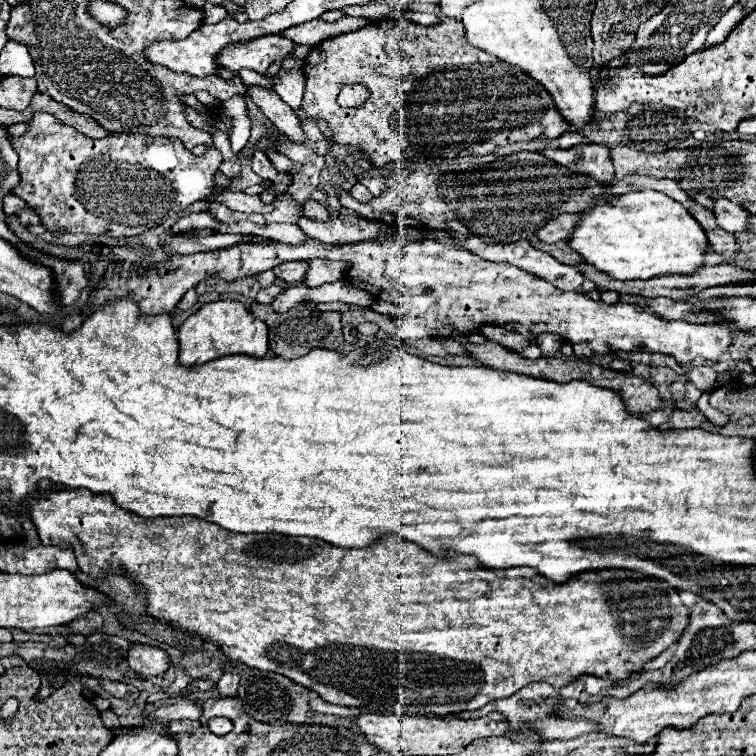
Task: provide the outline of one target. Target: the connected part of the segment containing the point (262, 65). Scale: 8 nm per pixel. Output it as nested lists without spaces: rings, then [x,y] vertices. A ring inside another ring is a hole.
[[[263,36],[253,38],[245,44],[227,44],[217,54],[217,64],[231,72],[239,72],[241,68],[251,68],[259,74],[265,74],[273,60],[283,60],[295,48],[295,42],[285,40],[283,36]]]

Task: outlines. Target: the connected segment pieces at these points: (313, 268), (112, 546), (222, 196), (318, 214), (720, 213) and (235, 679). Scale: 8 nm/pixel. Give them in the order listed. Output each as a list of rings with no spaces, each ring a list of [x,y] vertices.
[[[309,260],[305,286],[317,288],[321,284],[331,284],[337,280],[347,278],[347,266],[343,262],[331,262],[331,260]]]
[[[35,488],[15,510],[19,516],[27,510],[29,520],[35,524],[37,534],[41,538],[43,546],[57,546],[57,548],[71,548],[77,556],[79,568],[93,576],[101,578],[103,572],[107,574],[119,574],[123,572],[137,584],[141,584],[147,592],[147,614],[153,616],[161,624],[171,624],[173,628],[179,628],[187,634],[197,634],[205,642],[217,644],[223,654],[233,660],[241,662],[249,668],[265,670],[265,672],[277,672],[305,688],[315,690],[325,702],[333,702],[339,706],[363,706],[377,714],[391,714],[393,710],[399,714],[413,714],[413,716],[447,716],[463,710],[477,710],[483,708],[491,700],[509,698],[523,686],[531,682],[547,682],[553,688],[561,688],[575,678],[583,674],[593,674],[597,678],[609,678],[613,682],[625,680],[633,672],[641,672],[643,664],[657,658],[663,650],[667,650],[673,642],[679,640],[687,618],[681,618],[681,614],[675,614],[671,624],[667,624],[665,634],[655,638],[645,648],[635,648],[635,644],[621,634],[621,628],[615,620],[615,608],[613,602],[603,596],[605,582],[601,578],[595,578],[593,582],[581,580],[575,576],[573,580],[567,580],[565,584],[553,584],[549,587],[549,581],[543,575],[537,576],[537,571],[529,567],[515,567],[505,572],[485,569],[473,556],[457,556],[451,554],[447,558],[439,558],[433,552],[421,550],[421,546],[403,540],[397,534],[387,534],[379,540],[375,540],[369,548],[349,548],[341,550],[339,546],[327,544],[317,538],[293,538],[293,536],[281,536],[281,534],[233,534],[213,522],[205,522],[193,516],[183,518],[151,518],[145,520],[133,512],[125,512],[119,508],[109,494],[91,494],[89,490],[39,490]]]
[[[217,190],[213,192],[213,196],[209,196],[207,202],[219,202],[225,204],[229,210],[239,210],[239,212],[267,214],[273,210],[273,204],[263,204],[259,196],[249,196],[245,192],[231,192],[231,190]]]
[[[307,200],[307,202],[303,204],[303,208],[305,208],[305,216],[307,216],[307,218],[311,218],[311,220],[327,222],[327,218],[329,218],[327,208],[325,208],[325,206],[321,206],[321,204],[317,204],[315,200]]]
[[[715,200],[713,212],[715,212],[717,224],[727,232],[747,232],[751,214],[739,208],[739,204],[733,204],[729,200]]]
[[[225,672],[221,676],[221,680],[217,682],[217,692],[219,692],[221,698],[235,696],[237,694],[237,686],[239,686],[239,676],[235,672]]]

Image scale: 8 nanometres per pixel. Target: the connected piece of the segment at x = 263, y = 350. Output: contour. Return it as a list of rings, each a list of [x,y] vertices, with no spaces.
[[[217,300],[203,304],[195,314],[191,314],[179,328],[179,362],[183,366],[203,364],[229,354],[247,354],[247,356],[265,356],[269,350],[267,326],[255,318],[241,302],[237,300]]]

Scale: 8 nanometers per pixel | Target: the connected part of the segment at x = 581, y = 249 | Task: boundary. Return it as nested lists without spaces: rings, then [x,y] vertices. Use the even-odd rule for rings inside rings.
[[[635,190],[635,192],[627,192],[627,194],[621,194],[621,196],[611,196],[607,202],[605,202],[605,196],[599,198],[597,204],[593,204],[591,208],[587,208],[583,214],[581,214],[581,220],[577,222],[575,226],[575,232],[571,232],[569,236],[569,246],[571,250],[575,250],[583,262],[587,264],[593,264],[597,270],[609,274],[611,278],[615,280],[649,280],[649,278],[655,278],[655,276],[663,276],[663,274],[691,274],[695,270],[699,270],[703,266],[703,260],[705,260],[705,248],[707,248],[707,236],[703,232],[703,228],[697,224],[697,220],[679,204],[675,202],[673,198],[661,194],[661,192],[655,192],[655,190]]]

